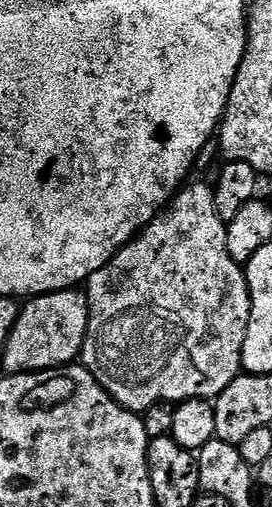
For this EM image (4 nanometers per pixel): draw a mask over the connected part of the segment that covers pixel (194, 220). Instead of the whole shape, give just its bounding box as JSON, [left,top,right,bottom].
[86,184,252,411]

